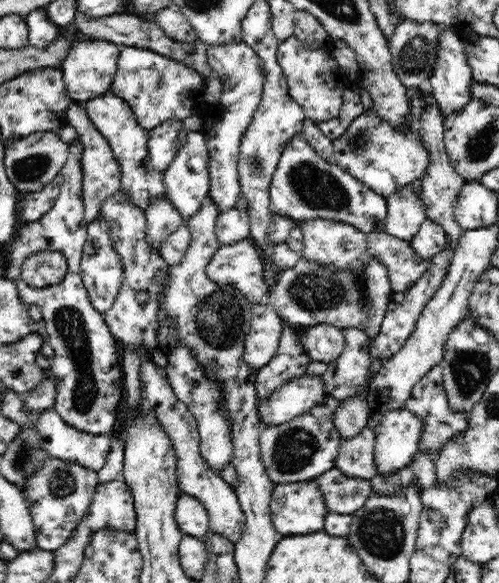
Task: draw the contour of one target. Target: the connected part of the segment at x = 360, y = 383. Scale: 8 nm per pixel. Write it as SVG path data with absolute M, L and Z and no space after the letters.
M355 327L342 329L342 333L344 334L344 349L334 361L327 364L326 371L321 375L324 382L324 392L339 402L356 397L356 395L360 395L364 391L364 385L368 381L368 373L370 373L370 365L372 363L368 334Z

